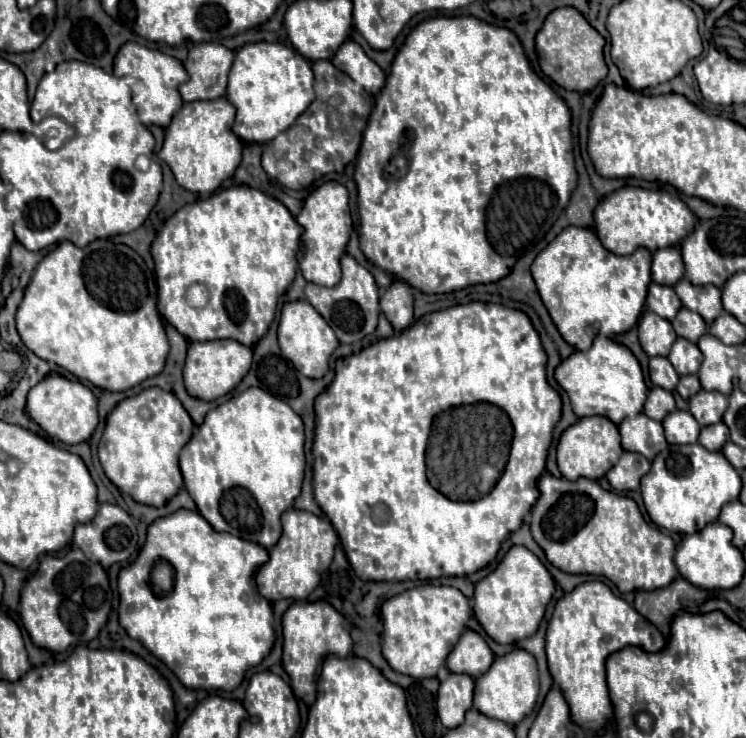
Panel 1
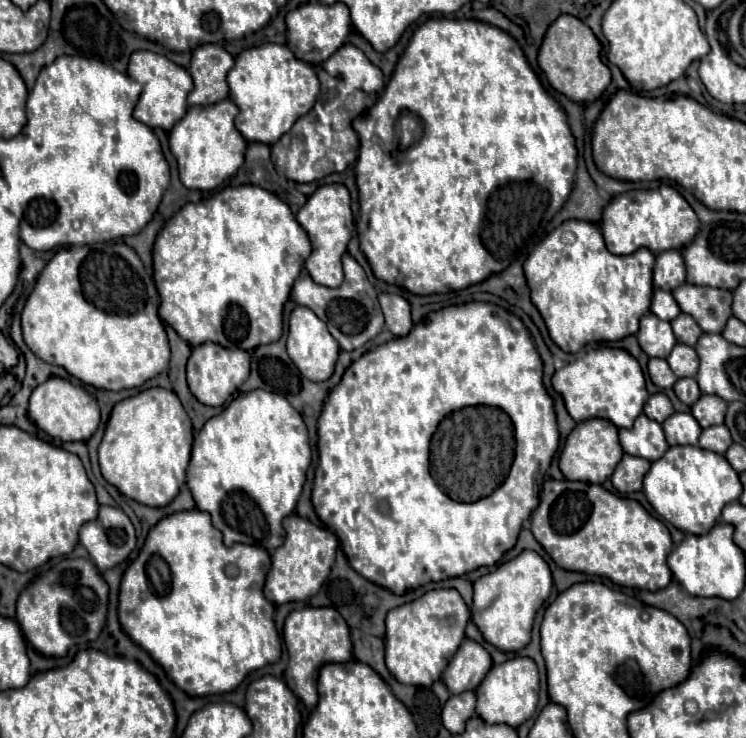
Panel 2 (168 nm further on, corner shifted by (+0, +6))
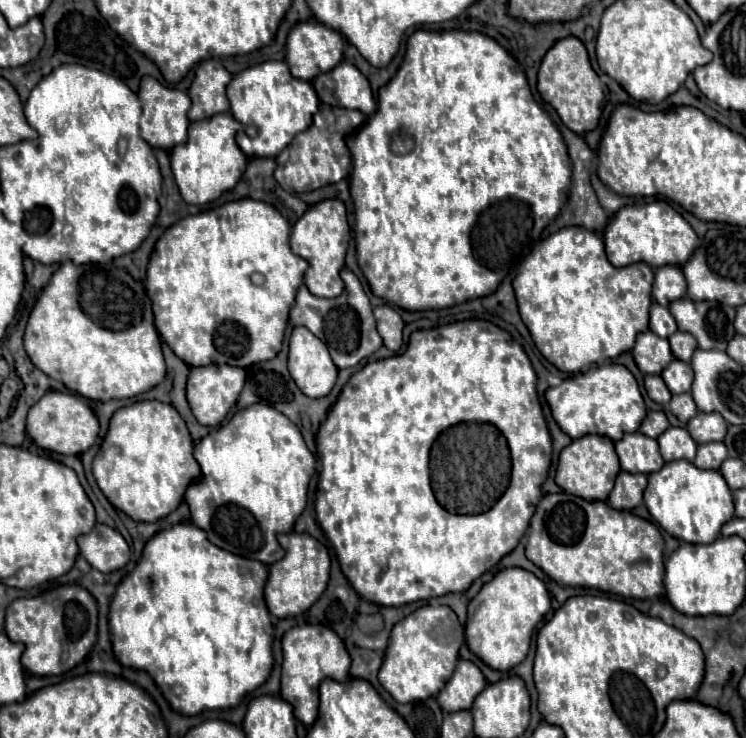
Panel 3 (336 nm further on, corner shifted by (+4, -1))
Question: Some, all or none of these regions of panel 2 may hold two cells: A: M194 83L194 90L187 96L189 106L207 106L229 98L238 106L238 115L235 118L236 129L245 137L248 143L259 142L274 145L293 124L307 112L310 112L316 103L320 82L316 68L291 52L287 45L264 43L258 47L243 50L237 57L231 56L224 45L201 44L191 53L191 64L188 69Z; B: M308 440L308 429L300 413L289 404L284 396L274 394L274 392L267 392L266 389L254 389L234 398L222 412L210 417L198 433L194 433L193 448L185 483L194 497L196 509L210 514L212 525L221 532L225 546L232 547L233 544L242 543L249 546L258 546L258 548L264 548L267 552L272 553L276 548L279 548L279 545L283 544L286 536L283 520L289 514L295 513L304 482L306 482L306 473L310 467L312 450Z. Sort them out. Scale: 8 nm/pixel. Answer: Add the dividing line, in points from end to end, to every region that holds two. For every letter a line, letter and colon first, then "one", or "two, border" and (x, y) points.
A: two, border (235, 57), (233, 66), (227, 72), (225, 78), (229, 97)
B: one

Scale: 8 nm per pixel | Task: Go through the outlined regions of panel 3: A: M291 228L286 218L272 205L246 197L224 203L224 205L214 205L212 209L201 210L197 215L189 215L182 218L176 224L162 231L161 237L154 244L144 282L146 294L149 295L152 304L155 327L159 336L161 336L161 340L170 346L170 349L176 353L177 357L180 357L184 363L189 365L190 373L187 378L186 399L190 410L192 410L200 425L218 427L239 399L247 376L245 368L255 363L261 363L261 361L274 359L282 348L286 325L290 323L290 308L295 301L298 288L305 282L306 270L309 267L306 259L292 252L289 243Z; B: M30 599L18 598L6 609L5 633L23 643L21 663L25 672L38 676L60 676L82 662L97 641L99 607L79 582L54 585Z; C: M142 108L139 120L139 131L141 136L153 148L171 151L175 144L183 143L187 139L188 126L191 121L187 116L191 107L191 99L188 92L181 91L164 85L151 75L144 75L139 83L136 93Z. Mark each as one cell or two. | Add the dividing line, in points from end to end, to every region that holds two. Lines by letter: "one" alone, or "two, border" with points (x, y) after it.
A: two, border (190, 368), (207, 363), (229, 363), (244, 368)
B: one
C: one

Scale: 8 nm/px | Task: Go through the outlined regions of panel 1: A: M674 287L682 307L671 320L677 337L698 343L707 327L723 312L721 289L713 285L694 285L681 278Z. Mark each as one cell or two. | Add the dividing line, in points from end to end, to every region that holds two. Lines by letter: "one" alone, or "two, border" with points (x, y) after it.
A: two, border (682, 305), (693, 309), (707, 325)

